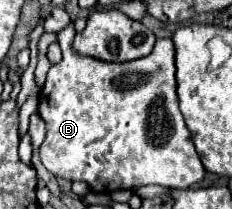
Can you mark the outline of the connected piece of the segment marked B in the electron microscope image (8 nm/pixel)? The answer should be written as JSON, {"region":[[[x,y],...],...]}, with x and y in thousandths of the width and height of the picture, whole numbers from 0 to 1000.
{"region":[[[306,120],[254,148],[272,282],[211,330],[203,388],[168,445],[168,550],[203,589],[203,656],[168,703],[168,751],[203,818],[246,856],[366,866],[401,914],[435,923],[582,904],[599,885],[806,904],[858,876],[884,837],[884,799],[849,751],[815,617],[772,531],[746,196],[677,187],[659,244],[634,273],[478,301],[323,254],[315,177],[323,148]]]}

